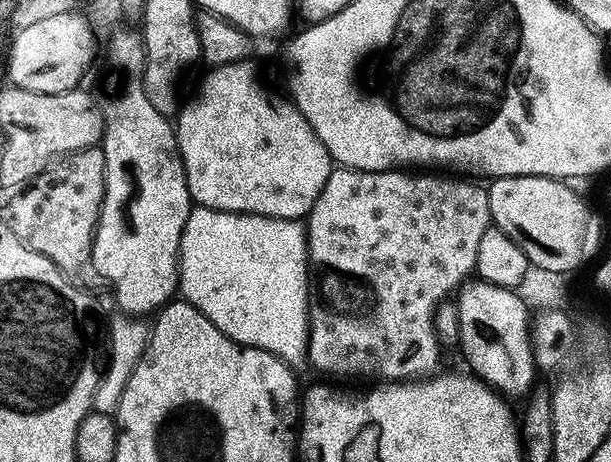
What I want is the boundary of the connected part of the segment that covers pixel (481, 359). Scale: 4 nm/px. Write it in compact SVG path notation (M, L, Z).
M471 279L458 290L456 299L459 347L464 359L472 368L472 374L502 394L519 389L531 391L535 381L529 378L529 371L537 371L531 347L531 311L519 298L516 290L482 279Z

